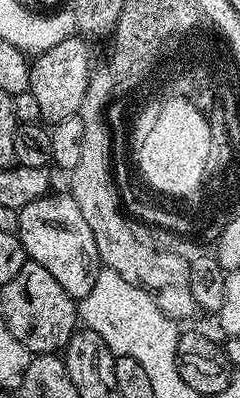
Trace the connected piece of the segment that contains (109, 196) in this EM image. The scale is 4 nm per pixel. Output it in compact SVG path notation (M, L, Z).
M94 73L89 78L86 96L79 112L83 121L83 149L79 165L71 173L73 200L79 205L91 233L95 233L95 245L99 245L99 257L102 264L109 267L123 281L142 287L156 299L159 309L168 319L182 321L198 314L195 297L186 286L186 265L179 257L177 247L164 243L145 231L148 222L140 218L132 219L121 208L123 195L117 188L113 170L113 135L105 119L105 106L109 92L109 79L104 73Z

